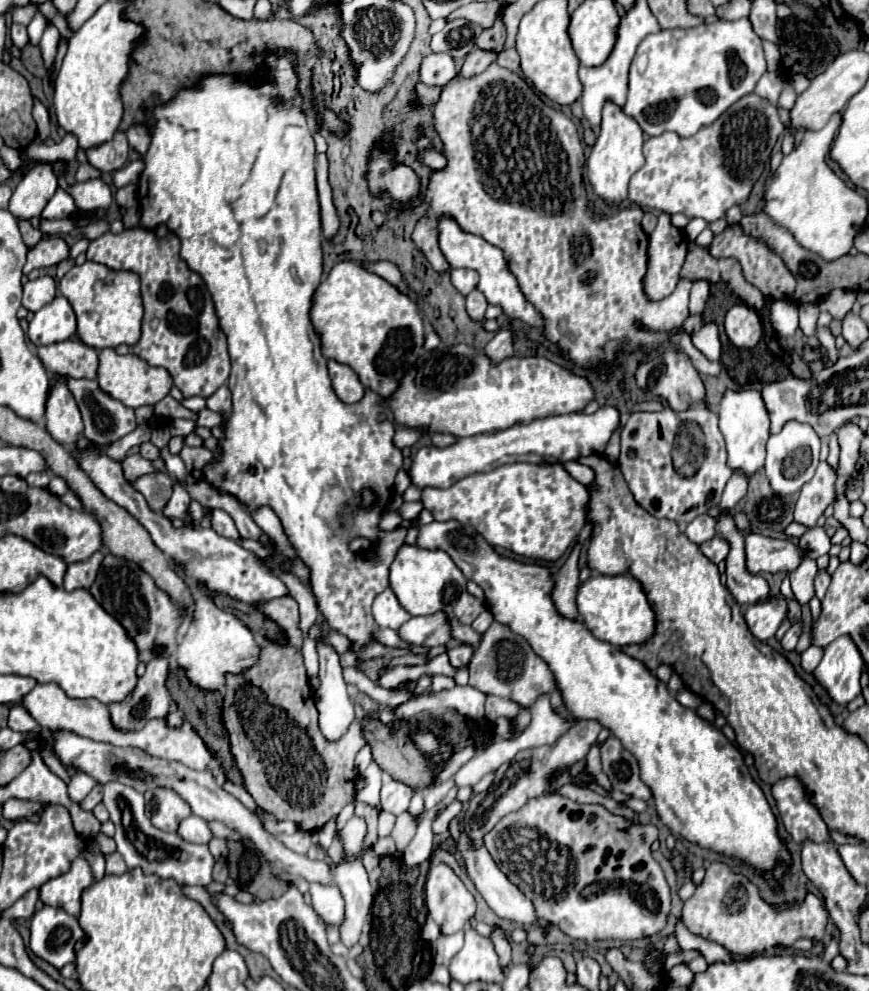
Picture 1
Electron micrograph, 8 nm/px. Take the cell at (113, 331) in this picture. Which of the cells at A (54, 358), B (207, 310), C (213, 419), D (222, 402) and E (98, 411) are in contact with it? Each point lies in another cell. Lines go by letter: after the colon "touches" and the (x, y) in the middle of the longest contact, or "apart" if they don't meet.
A: touches (86, 343)
B: touches (139, 290)
C: apart
D: apart
E: apart

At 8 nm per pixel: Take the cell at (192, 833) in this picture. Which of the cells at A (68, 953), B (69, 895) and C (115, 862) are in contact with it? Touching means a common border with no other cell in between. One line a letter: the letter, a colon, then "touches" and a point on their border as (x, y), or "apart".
A: apart
B: apart
C: apart

